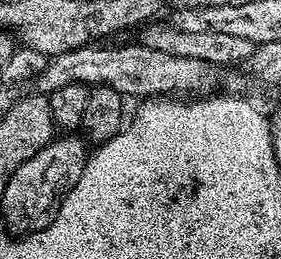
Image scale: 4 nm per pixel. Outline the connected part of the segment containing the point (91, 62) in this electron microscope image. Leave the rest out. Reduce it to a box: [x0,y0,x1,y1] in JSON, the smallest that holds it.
[32,43,223,99]

